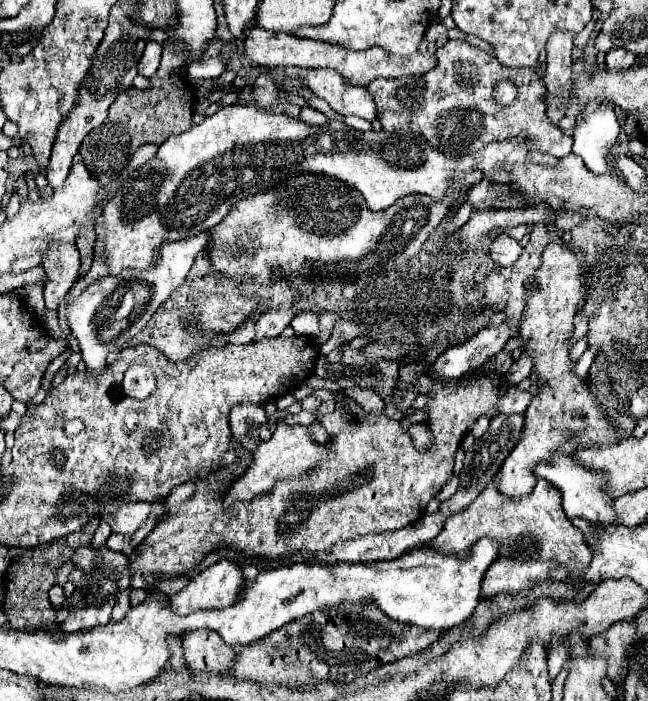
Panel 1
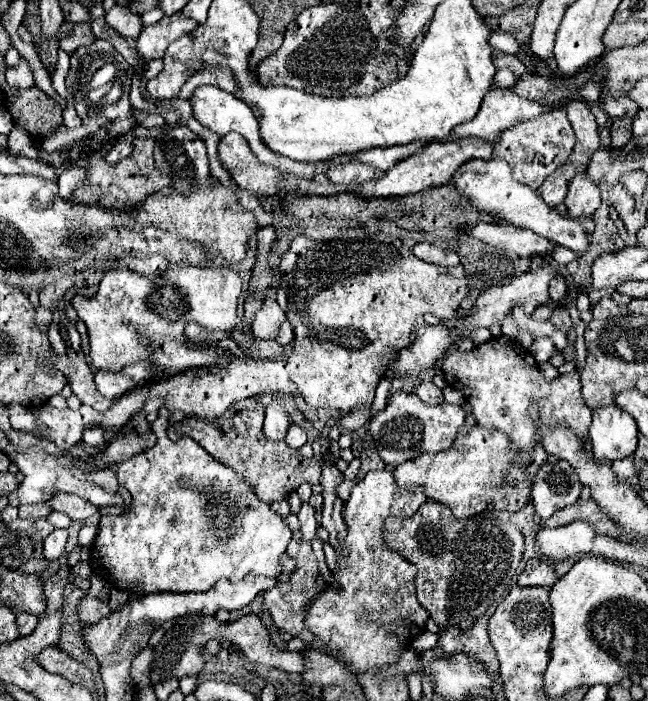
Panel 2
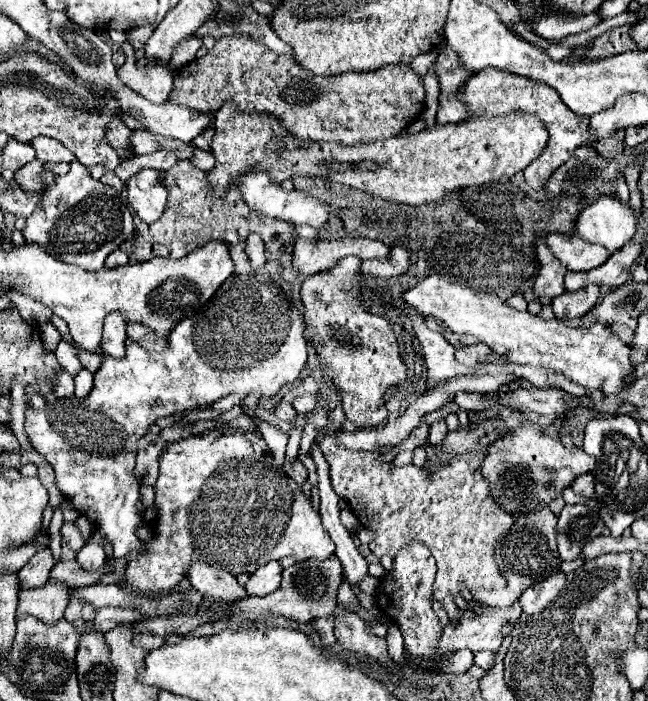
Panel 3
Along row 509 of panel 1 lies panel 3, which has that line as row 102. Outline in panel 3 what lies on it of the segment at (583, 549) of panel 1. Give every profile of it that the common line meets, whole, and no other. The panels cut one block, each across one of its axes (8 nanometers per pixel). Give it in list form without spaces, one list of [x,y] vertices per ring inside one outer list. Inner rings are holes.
[[[486,68],[482,72],[476,72],[466,82],[466,86],[460,92],[460,98],[470,108],[472,118],[476,118],[476,116],[502,116],[502,114],[508,114],[512,110],[524,110],[528,114],[536,114],[544,122],[546,130],[550,132],[548,146],[544,148],[540,158],[534,160],[524,170],[524,178],[534,190],[542,190],[542,186],[550,178],[550,174],[566,162],[566,152],[574,152],[578,146],[584,146],[586,142],[594,140],[594,132],[590,130],[590,124],[588,124],[590,120],[586,116],[572,114],[568,110],[568,106],[560,100],[556,90],[550,90],[550,86],[538,86],[538,82],[530,82],[528,78],[518,78],[518,76],[506,74],[502,70]]]

